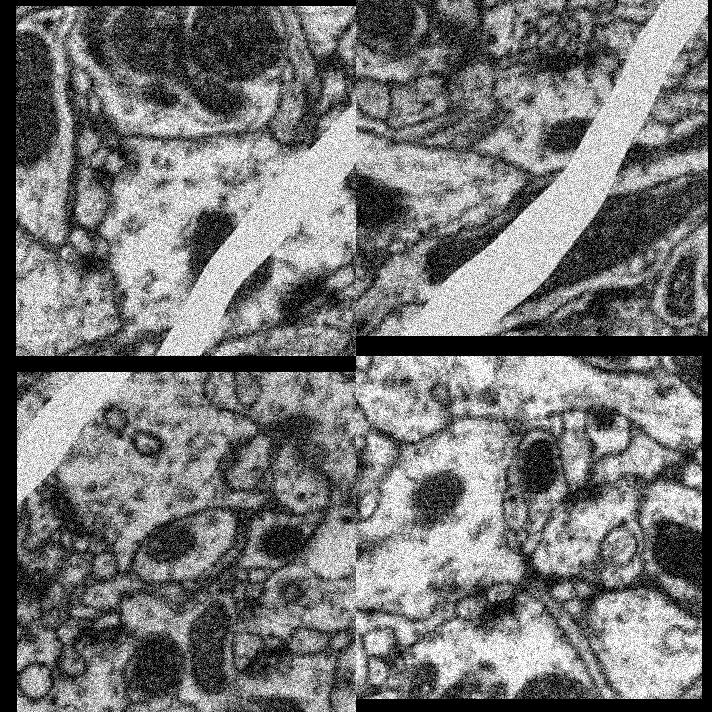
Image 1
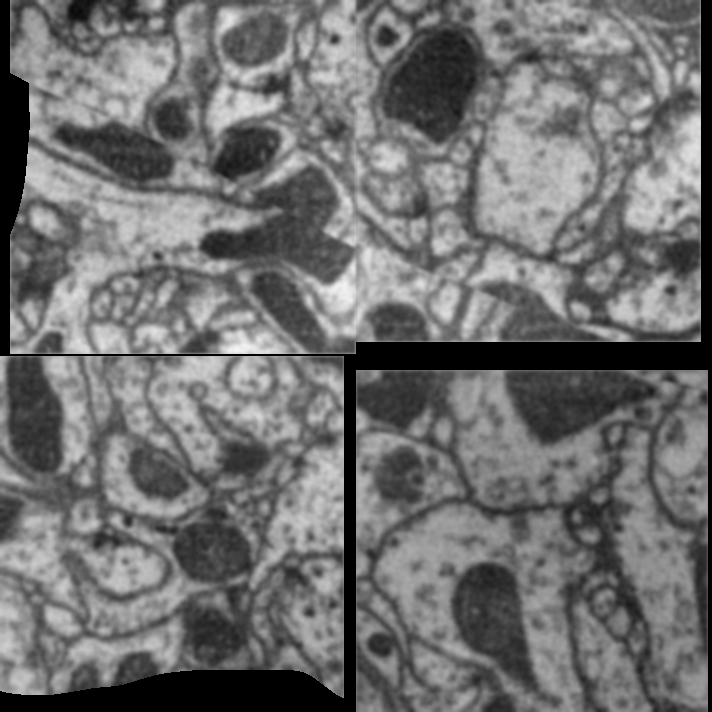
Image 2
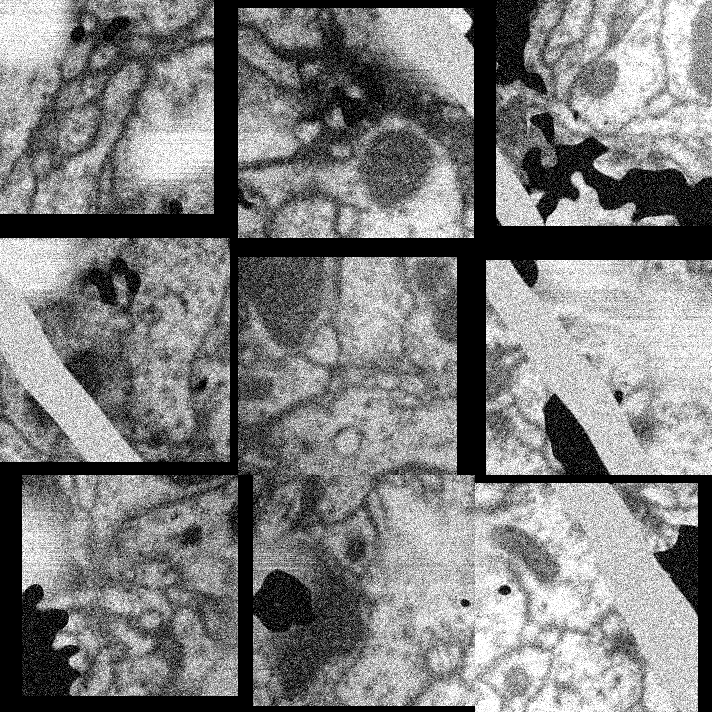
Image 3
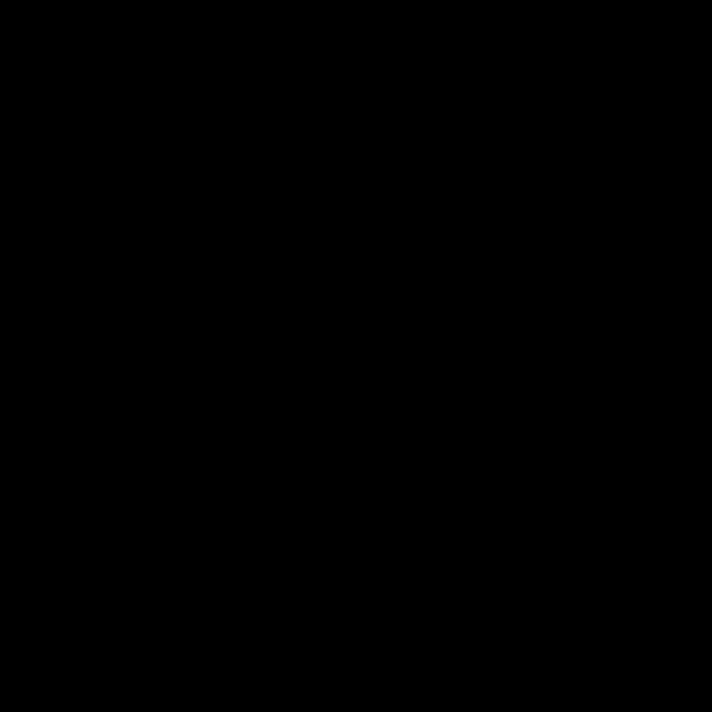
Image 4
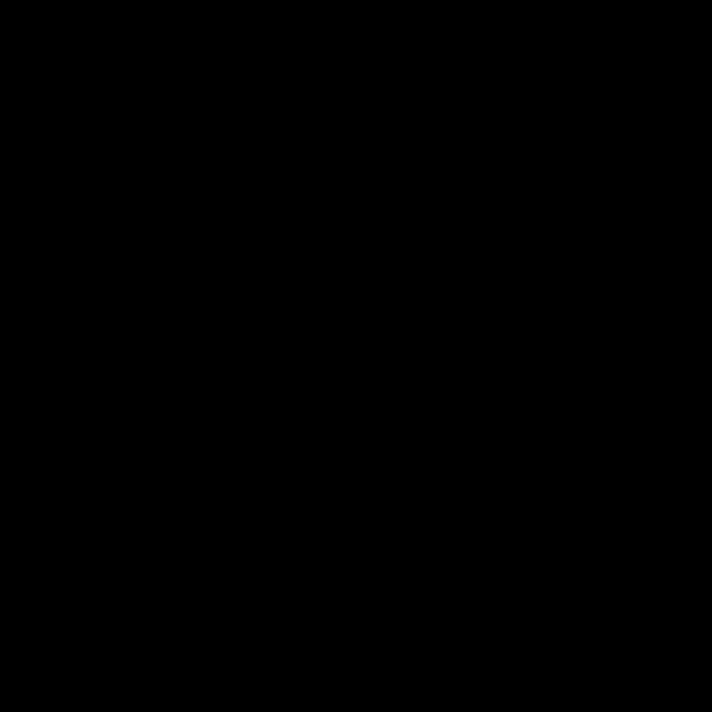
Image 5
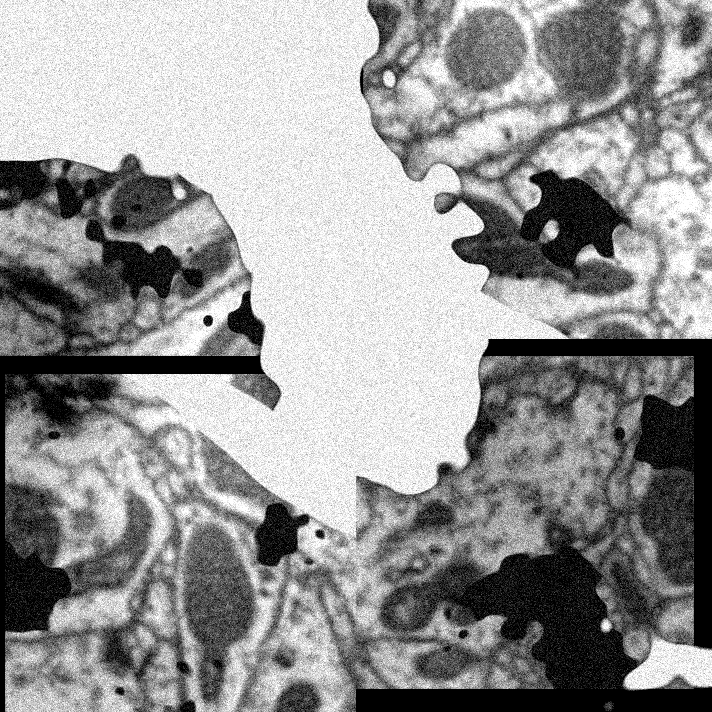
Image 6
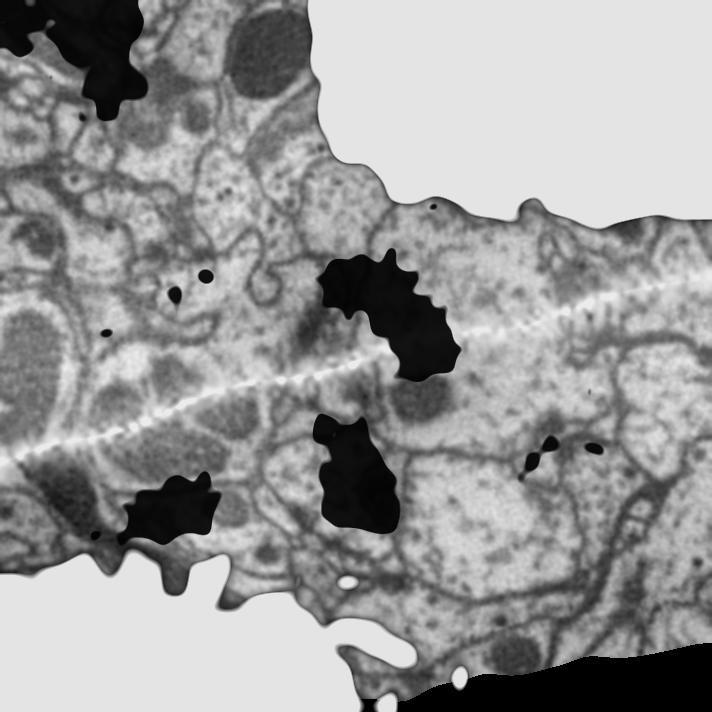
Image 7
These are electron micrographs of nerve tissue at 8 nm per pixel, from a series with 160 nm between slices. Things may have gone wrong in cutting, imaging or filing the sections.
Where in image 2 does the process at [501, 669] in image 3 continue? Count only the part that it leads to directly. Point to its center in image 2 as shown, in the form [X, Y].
[377, 644]

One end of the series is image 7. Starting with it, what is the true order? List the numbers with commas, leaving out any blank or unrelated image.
7, 6, 1, 2, 3

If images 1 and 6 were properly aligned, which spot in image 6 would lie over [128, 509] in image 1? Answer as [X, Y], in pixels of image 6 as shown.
[463, 617]

